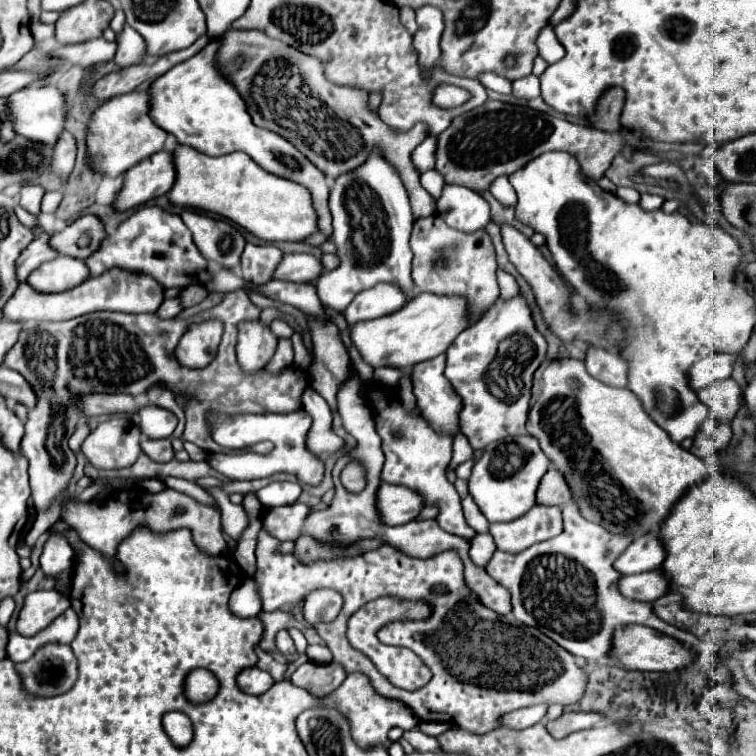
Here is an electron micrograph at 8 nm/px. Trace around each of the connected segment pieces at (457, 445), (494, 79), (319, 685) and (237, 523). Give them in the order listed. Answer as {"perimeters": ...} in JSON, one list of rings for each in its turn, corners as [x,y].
{"perimeters":[[[[456,434],[456,438],[454,438],[454,456],[452,456],[452,460],[450,460],[450,470],[454,470],[458,464],[462,464],[462,462],[466,462],[468,458],[472,458],[472,448],[470,448],[470,444],[468,444],[468,440],[464,438],[464,434]]],[[[480,74],[480,84],[488,90],[496,90],[500,94],[510,94],[512,92],[512,82],[506,82],[506,78],[498,74]]],[[[306,662],[292,674],[290,680],[294,686],[300,686],[300,688],[312,692],[312,696],[326,698],[340,686],[340,682],[344,682],[344,678],[346,678],[346,672],[340,664]]],[[[204,488],[212,498],[214,498],[214,502],[216,502],[216,506],[220,508],[220,512],[222,512],[222,522],[224,522],[224,532],[228,534],[228,536],[240,536],[244,530],[246,530],[246,526],[250,524],[250,520],[248,520],[248,516],[244,514],[244,510],[242,510],[242,506],[236,506],[236,504],[232,504],[230,500],[228,500],[228,494],[222,490],[222,488]]]]}

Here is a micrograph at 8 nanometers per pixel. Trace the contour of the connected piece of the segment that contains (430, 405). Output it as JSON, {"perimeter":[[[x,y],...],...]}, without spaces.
{"perimeter":[[[440,354],[428,362],[418,362],[410,370],[416,404],[422,416],[432,424],[434,430],[454,436],[458,432],[460,396],[452,390],[452,384],[444,378],[446,356]]]}

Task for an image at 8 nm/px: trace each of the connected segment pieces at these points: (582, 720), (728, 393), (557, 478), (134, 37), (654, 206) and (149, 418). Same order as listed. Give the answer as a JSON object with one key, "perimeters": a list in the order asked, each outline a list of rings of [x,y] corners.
{"perimeters":[[[[564,712],[558,720],[546,722],[546,728],[554,738],[564,738],[572,732],[598,726],[600,722],[604,722],[604,714],[600,712]]],[[[732,378],[720,380],[704,386],[704,390],[698,392],[698,398],[710,408],[710,414],[716,420],[732,420],[740,408],[740,386]]],[[[550,468],[540,486],[538,486],[538,494],[536,494],[536,500],[544,506],[560,506],[560,504],[566,504],[572,500],[572,492],[568,490],[566,486],[568,482],[564,480],[564,476],[556,470],[556,468]]],[[[127,24],[122,28],[122,32],[116,34],[116,44],[118,44],[118,54],[114,56],[114,62],[120,68],[124,68],[128,64],[132,66],[134,62],[138,64],[140,58],[143,58],[146,48],[144,39],[136,30],[132,30]]],[[[642,194],[638,204],[640,204],[640,208],[644,208],[644,210],[658,210],[658,208],[662,206],[662,202],[664,202],[662,196],[656,196],[656,194]]],[[[144,406],[138,412],[138,424],[148,438],[168,438],[176,428],[176,416],[158,406]]]]}

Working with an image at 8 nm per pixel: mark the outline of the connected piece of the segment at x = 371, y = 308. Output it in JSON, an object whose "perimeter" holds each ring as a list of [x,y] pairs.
{"perimeter":[[[376,284],[368,290],[356,294],[356,298],[346,308],[346,322],[366,322],[400,310],[406,304],[406,294],[396,284]]]}

